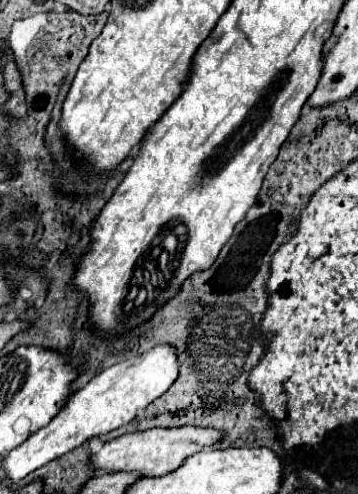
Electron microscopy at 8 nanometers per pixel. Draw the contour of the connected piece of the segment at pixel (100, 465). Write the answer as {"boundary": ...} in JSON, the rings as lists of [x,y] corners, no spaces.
{"boundary":[[[192,425],[170,429],[154,427],[148,431],[122,435],[104,443],[104,447],[92,455],[92,465],[98,471],[138,471],[144,477],[160,477],[164,473],[176,471],[192,453],[218,445],[224,437],[226,437],[224,431],[216,431],[212,427],[192,427]]]}

